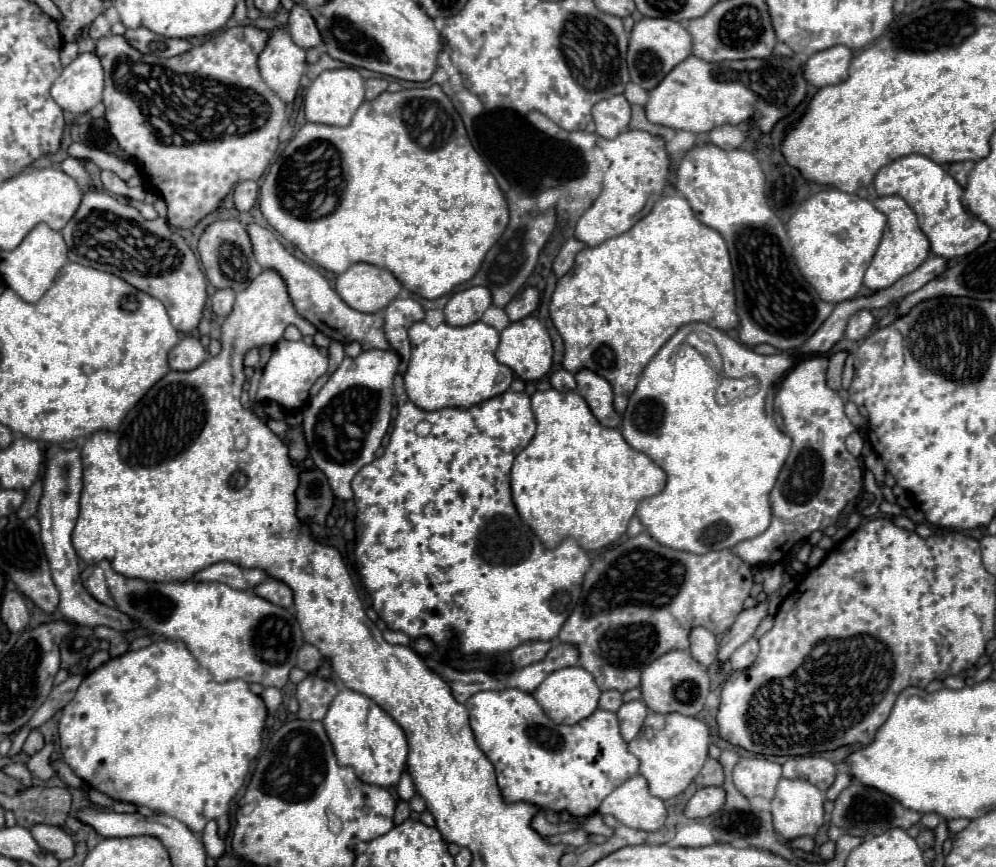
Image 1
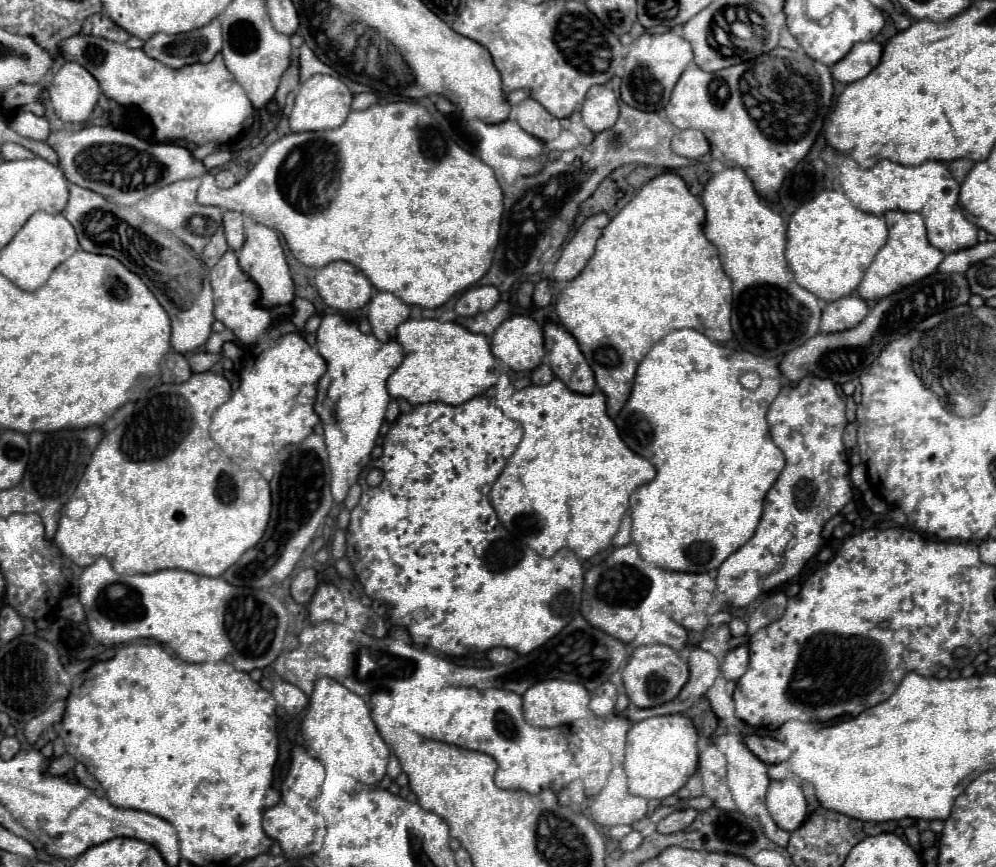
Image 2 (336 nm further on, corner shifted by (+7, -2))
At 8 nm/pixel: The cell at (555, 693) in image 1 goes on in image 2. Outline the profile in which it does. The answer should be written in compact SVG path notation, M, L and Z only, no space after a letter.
M550 679L530 687L522 699L524 719L530 725L558 727L588 715L590 693L582 683Z

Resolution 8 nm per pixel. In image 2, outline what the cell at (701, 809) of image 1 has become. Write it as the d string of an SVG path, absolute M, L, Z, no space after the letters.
M692 807L678 809L678 811L670 813L668 817L664 817L664 819L656 825L656 829L658 829L660 833L676 833L676 831L682 831L682 829L686 829L686 827L696 819L696 815L698 815L698 811L692 809Z

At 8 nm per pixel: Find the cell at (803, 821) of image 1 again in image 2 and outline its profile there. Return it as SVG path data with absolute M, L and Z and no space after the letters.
M772 781L766 795L768 811L780 829L794 831L804 823L806 797L796 781Z

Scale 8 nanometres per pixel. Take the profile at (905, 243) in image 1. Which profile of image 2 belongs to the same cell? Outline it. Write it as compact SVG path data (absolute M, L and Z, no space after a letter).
M888 211L884 213L884 221L888 225L888 241L874 257L872 265L866 269L862 283L858 285L858 295L866 301L876 301L888 297L890 293L924 279L926 275L934 273L944 253L932 247L926 239L924 219L918 213L904 213L904 211Z

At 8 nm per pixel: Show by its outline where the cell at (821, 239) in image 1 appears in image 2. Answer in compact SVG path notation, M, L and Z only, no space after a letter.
M826 189L814 199L806 201L804 205L798 205L791 217L790 215L783 217L782 221L788 237L788 243L784 247L784 257L788 259L788 265L798 285L802 285L810 293L814 293L818 299L828 303L856 291L858 283L866 273L866 267L872 263L874 255L884 247L888 239L888 227L882 217L856 209L842 191L834 191L834 189Z

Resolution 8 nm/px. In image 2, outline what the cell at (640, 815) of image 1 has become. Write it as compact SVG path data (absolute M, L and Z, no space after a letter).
M618 767L610 773L604 789L594 797L590 815L598 825L632 825L648 813L648 801L632 795L626 785L626 775Z

